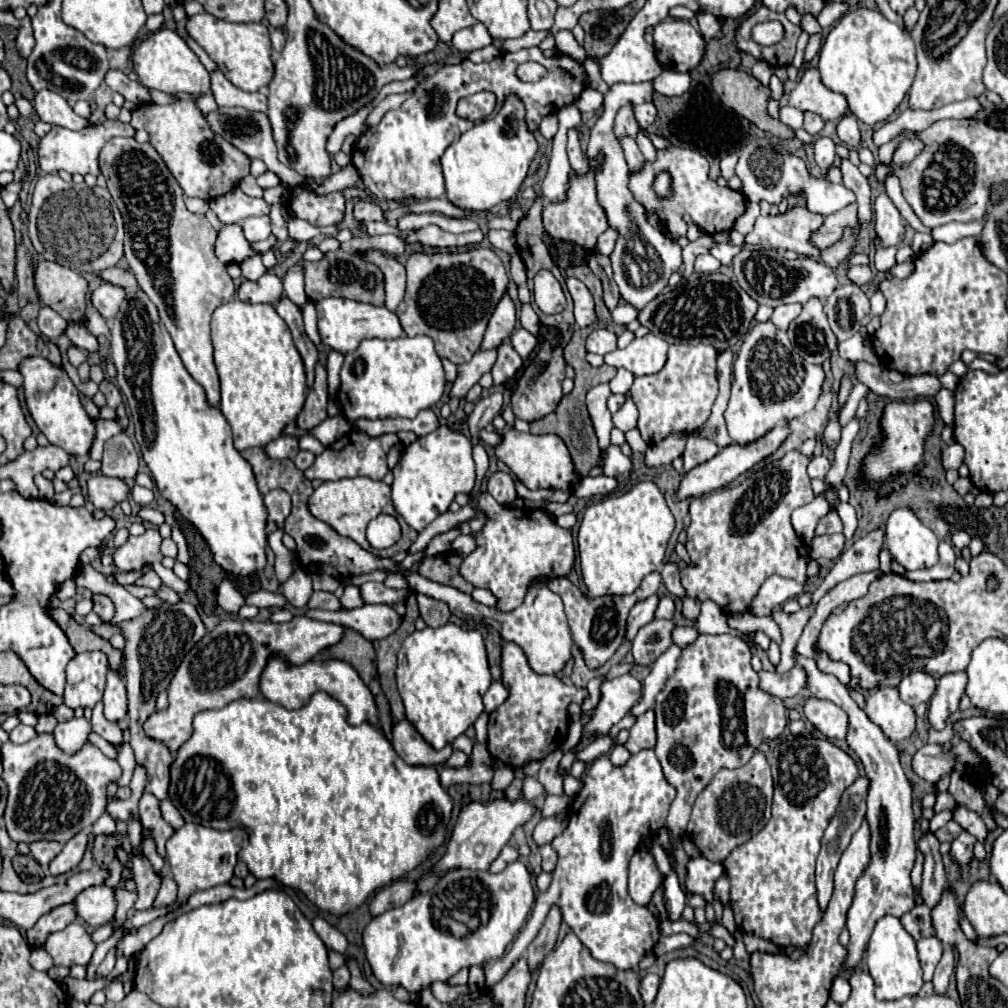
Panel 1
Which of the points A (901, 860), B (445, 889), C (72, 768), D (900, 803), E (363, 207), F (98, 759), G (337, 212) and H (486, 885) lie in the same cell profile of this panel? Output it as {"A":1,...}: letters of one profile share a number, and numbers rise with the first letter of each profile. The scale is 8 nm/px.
{"A":1,"B":2,"C":3,"D":1,"E":4,"F":3,"G":5,"H":2}

